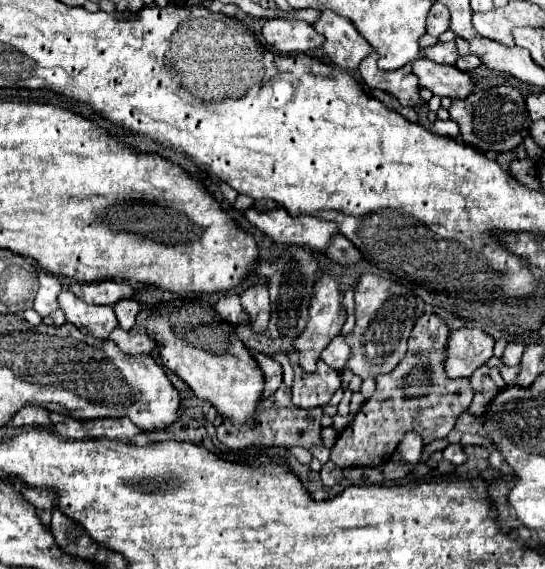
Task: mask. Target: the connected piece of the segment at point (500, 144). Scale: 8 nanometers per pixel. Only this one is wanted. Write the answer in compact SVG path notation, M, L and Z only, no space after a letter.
M495 86L487 92L473 92L463 100L453 100L449 108L451 118L459 124L463 142L479 152L507 152L517 148L529 134L529 112L525 98L513 86Z

